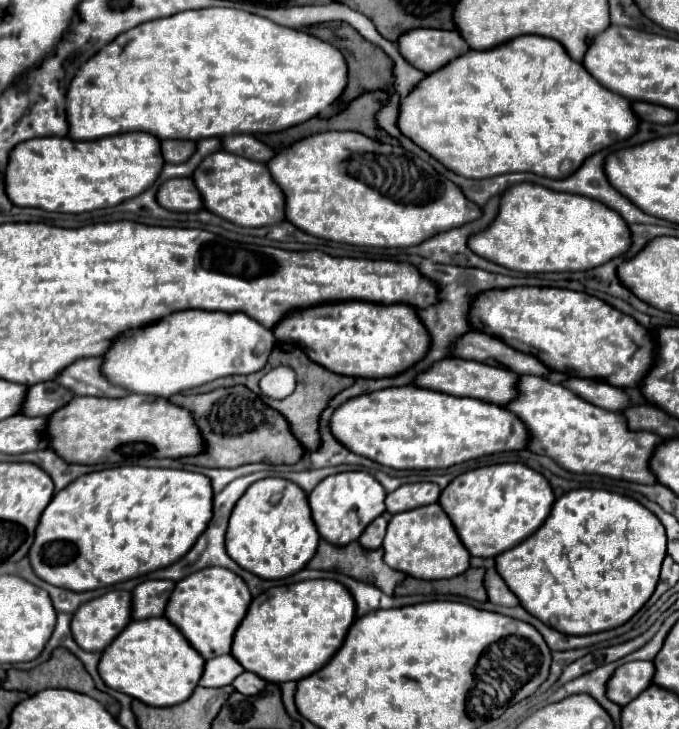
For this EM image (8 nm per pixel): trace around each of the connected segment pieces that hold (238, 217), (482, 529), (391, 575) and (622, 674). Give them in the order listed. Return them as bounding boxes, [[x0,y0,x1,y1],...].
[[193,150,285,228],[439,462,555,558],[307,540,405,594],[607,662,655,706]]

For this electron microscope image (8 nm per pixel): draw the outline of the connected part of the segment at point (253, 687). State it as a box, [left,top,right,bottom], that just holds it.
[233,672,265,696]

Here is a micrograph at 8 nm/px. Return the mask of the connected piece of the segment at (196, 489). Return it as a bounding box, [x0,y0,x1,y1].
[27,466,213,592]

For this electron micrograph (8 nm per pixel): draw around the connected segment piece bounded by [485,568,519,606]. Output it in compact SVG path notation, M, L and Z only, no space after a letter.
M489 568L485 574L485 588L487 588L487 596L493 604L501 604L501 606L517 606L519 600L515 598L515 594L507 588L507 584L503 582L503 578L497 574L495 568Z

